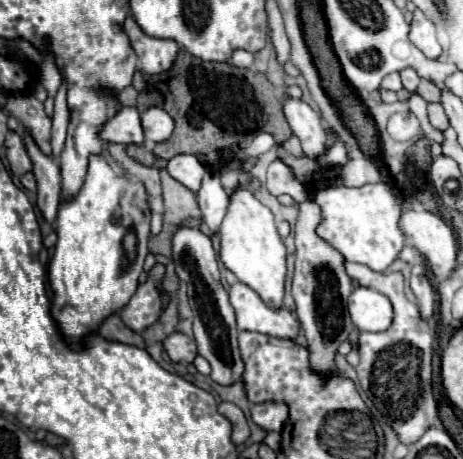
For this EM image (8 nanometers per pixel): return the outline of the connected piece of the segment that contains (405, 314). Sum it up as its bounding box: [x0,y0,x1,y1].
[344,262,438,442]

